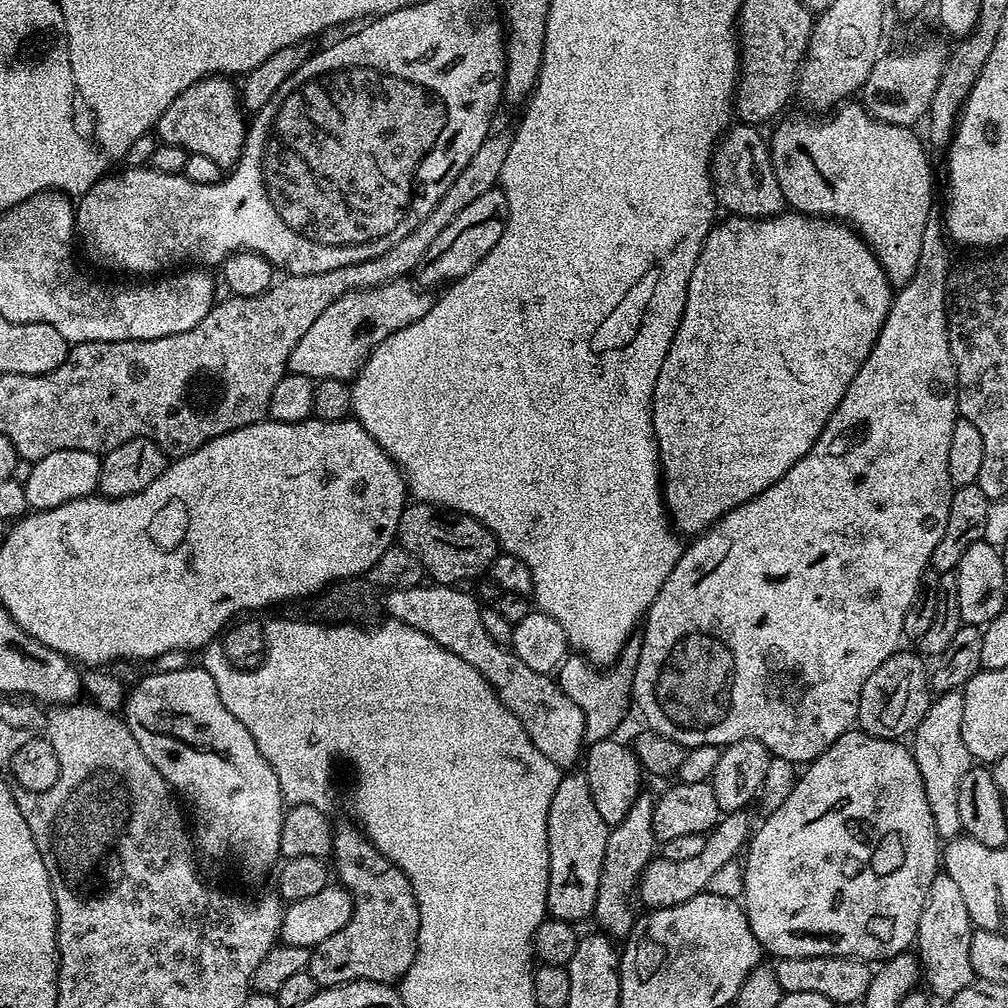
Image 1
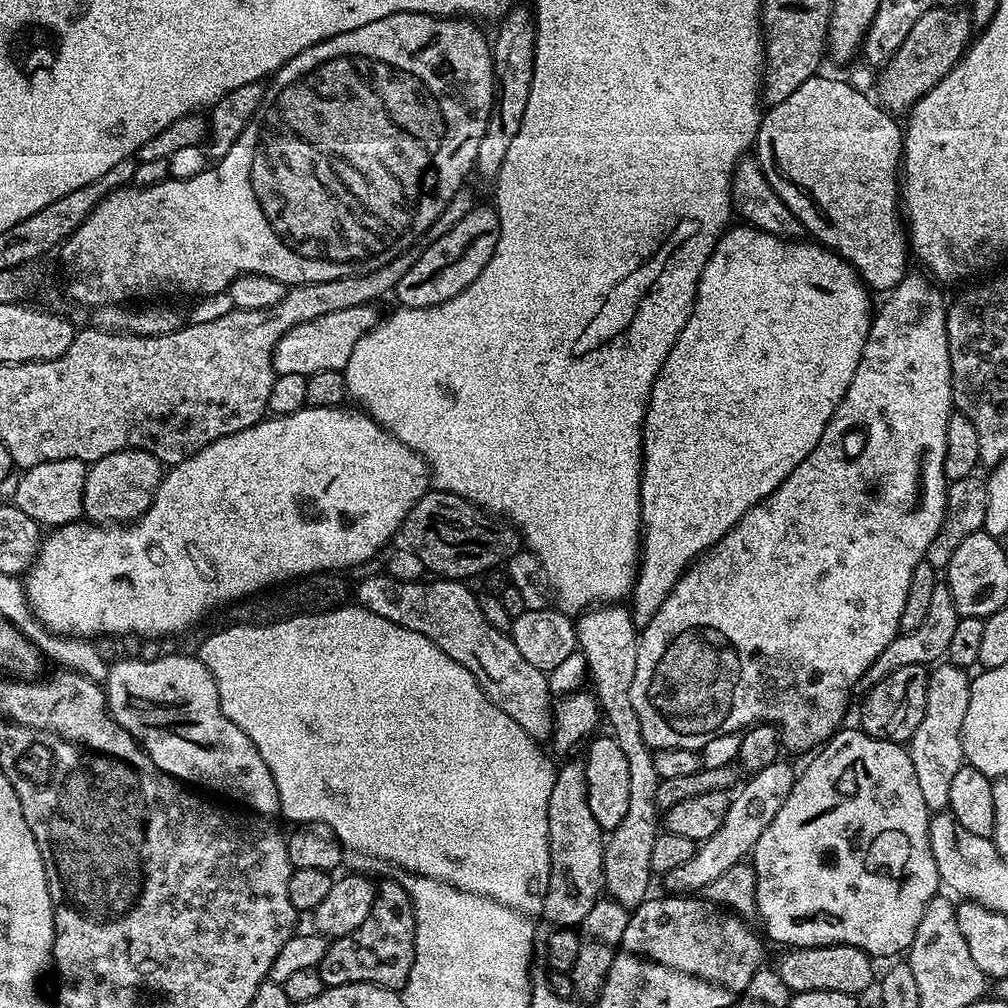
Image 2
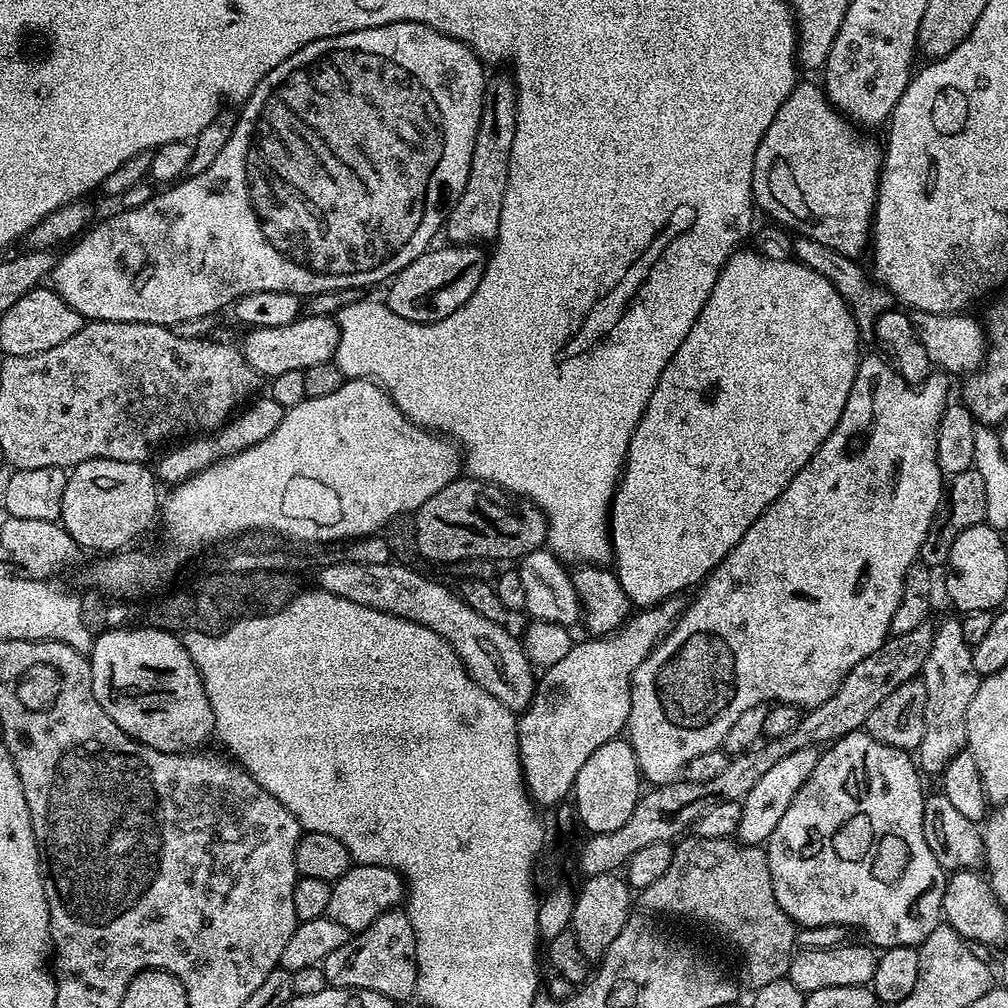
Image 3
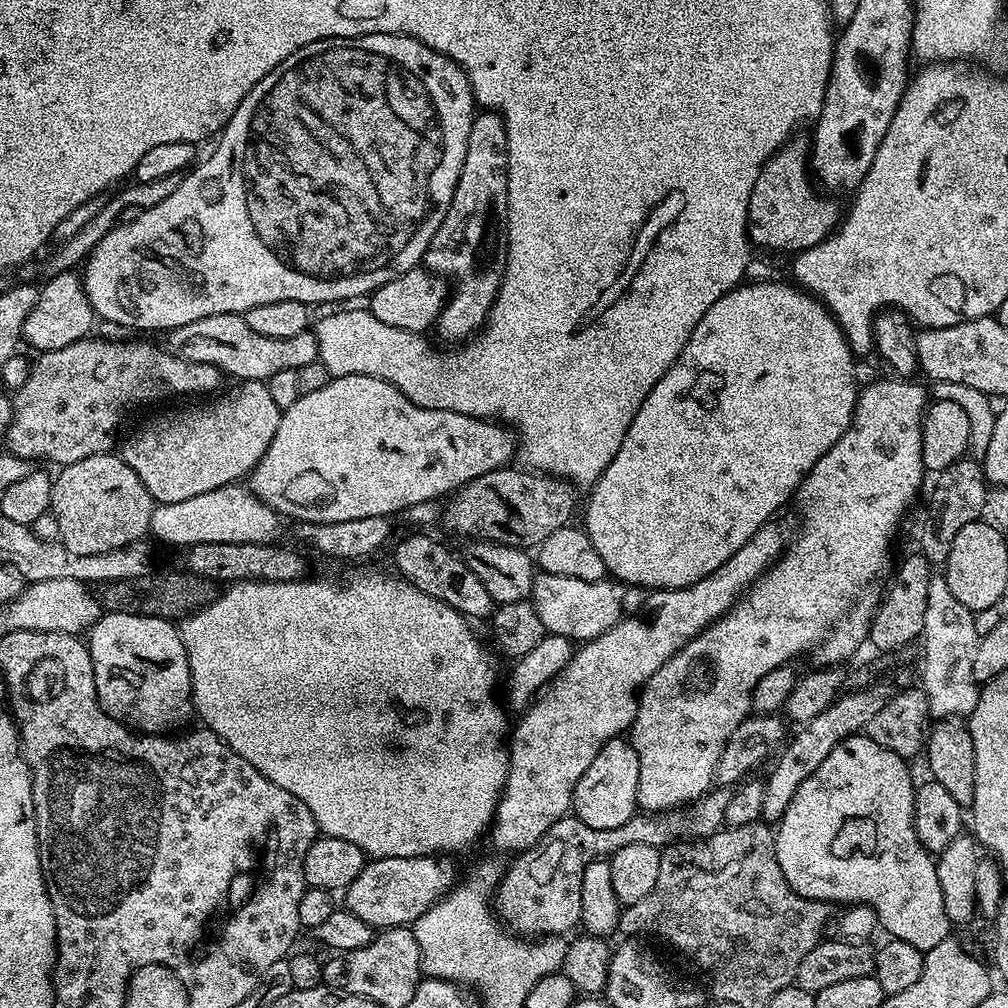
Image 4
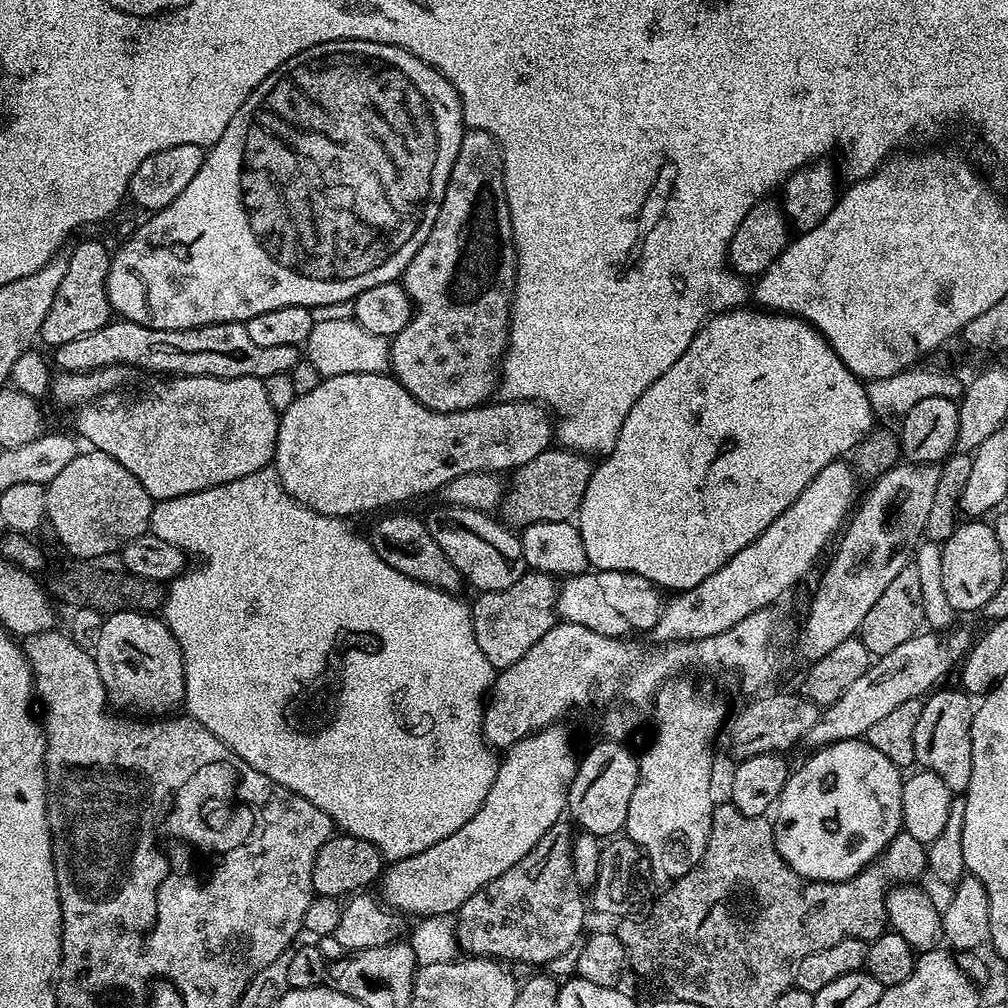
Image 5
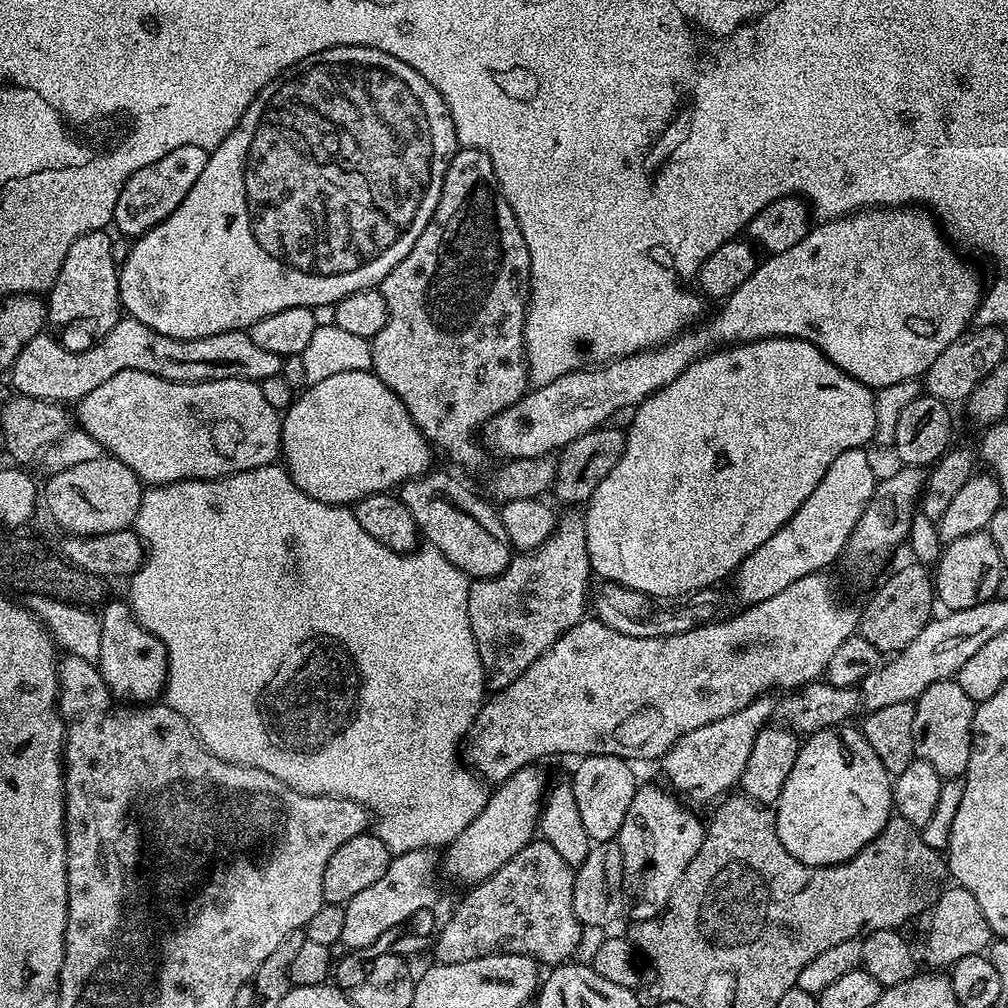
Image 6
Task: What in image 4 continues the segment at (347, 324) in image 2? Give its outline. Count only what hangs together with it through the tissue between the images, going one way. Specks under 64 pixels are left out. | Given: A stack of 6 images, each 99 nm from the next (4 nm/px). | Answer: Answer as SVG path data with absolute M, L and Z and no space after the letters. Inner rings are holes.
M210 314L210 318L198 318L186 326L178 326L167 333L166 347L192 362L213 364L225 377L236 376L237 381L263 380L267 382L270 374L278 370L290 370L306 366L319 357L315 331L294 334L294 338L266 338L263 334L254 334L246 326L240 314Z

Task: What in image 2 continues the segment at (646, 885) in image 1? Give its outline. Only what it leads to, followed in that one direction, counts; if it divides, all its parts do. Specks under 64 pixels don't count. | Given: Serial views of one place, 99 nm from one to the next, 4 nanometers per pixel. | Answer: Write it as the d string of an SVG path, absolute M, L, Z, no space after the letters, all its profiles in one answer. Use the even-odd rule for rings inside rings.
M777 762L766 766L762 770L751 773L747 777L748 785L737 796L733 795L728 801L726 818L722 820L722 826L710 834L697 847L695 854L686 862L686 866L678 866L678 870L670 870L663 877L664 884L672 894L696 894L713 884L730 866L741 863L751 853L752 847L762 838L762 830L774 822L774 814L782 810L782 802L790 794L792 784L795 782L797 773L785 762Z

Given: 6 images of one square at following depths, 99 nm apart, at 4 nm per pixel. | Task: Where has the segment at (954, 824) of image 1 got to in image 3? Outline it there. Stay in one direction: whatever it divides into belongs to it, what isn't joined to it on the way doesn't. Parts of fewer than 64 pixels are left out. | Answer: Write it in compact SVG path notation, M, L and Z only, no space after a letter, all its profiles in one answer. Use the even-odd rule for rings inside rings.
M944 620L937 623L935 629L934 642L922 673L926 686L926 730L922 730L918 767L925 777L939 777L950 758L967 749L966 710L970 710L970 701L974 699L982 679L974 670L972 648L966 638L962 638L960 620Z

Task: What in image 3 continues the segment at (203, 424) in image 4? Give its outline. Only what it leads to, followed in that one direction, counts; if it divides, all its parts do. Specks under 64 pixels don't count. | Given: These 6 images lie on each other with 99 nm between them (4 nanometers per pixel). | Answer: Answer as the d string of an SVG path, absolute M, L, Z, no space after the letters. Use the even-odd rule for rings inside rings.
M264 394L261 400L255 400L253 399L247 406L241 407L227 424L223 424L215 432L199 438L189 438L169 447L155 461L154 471L157 477L163 483L165 480L168 486L175 486L196 472L210 467L216 460L223 460L226 456L232 456L236 452L246 450L250 446L262 442L262 438L270 438L270 434L274 434L274 430L278 430L286 409L278 406L278 402L274 402L271 395L268 394Z

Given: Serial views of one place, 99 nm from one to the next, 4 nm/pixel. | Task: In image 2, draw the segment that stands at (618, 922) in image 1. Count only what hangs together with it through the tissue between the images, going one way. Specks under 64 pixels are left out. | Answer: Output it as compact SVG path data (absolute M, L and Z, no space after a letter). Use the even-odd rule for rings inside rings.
M613 602L593 606L577 615L574 620L576 628L576 642L578 650L585 656L587 675L592 680L594 695L600 701L603 719L609 724L610 735L622 746L622 754L626 754L626 762L630 766L630 802L626 806L626 815L622 822L607 833L606 843L603 845L603 891L611 899L617 900L624 908L633 910L650 896L648 883L654 879L650 866L650 853L654 850L654 838L658 834L658 786L660 775L654 770L654 752L642 738L642 726L638 722L638 714L634 714L634 706L630 702L630 686L634 682L634 670L638 662L638 626L632 620L631 611L623 603Z

